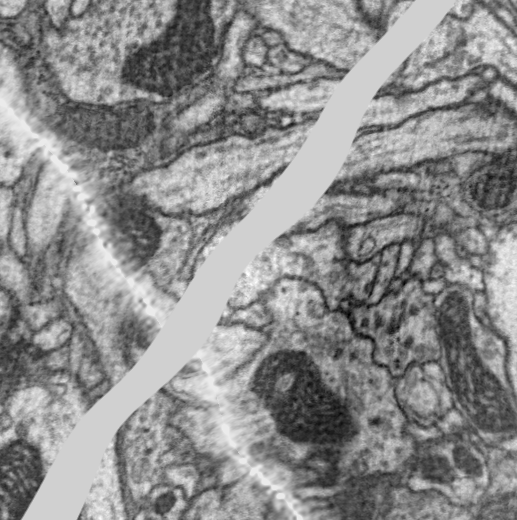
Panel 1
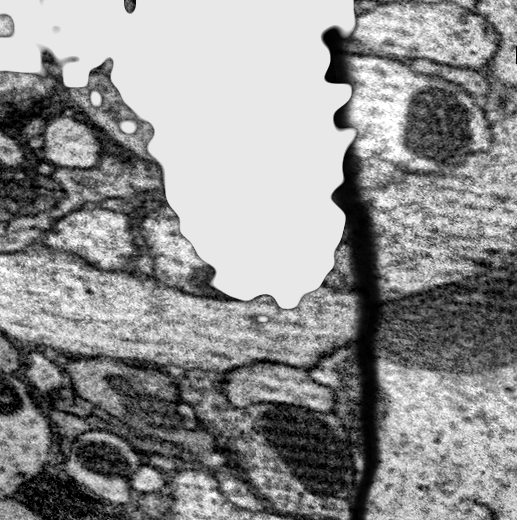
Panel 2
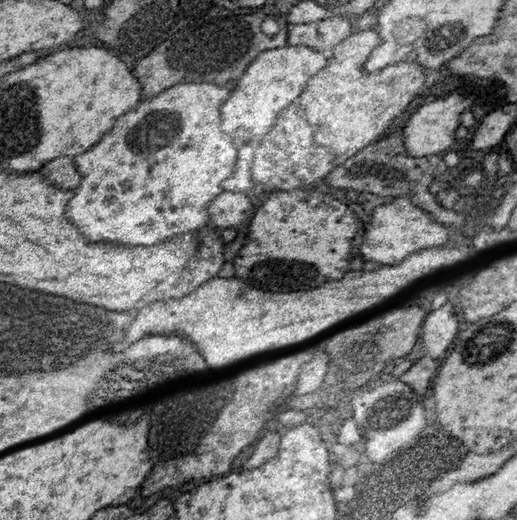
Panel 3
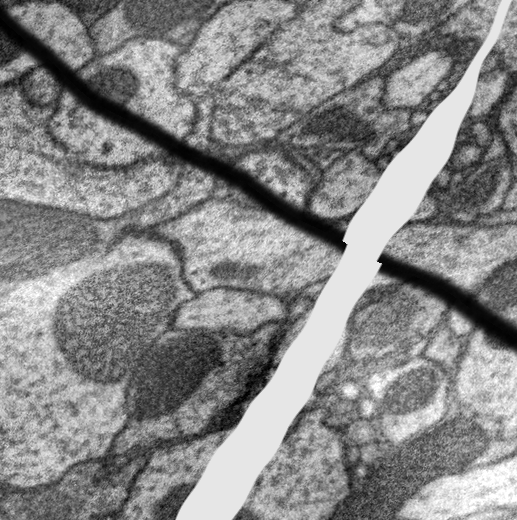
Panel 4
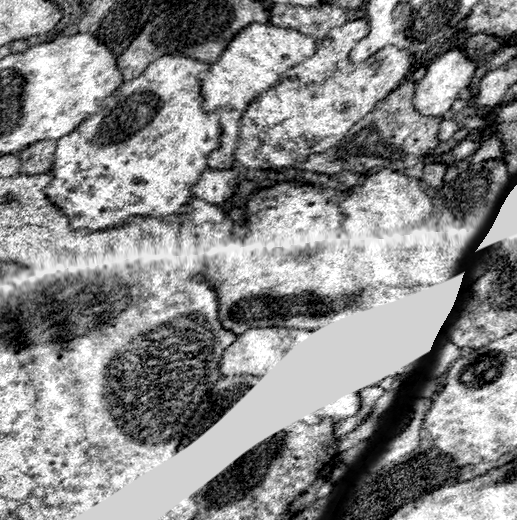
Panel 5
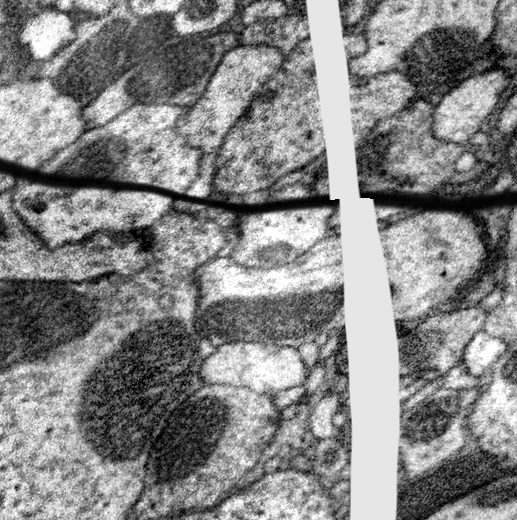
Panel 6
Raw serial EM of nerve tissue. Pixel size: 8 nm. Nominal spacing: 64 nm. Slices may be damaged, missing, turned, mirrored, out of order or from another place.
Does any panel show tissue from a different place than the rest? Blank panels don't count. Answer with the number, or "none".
1

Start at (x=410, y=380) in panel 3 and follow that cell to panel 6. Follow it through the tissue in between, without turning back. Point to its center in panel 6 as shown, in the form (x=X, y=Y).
(x=456, y=378)

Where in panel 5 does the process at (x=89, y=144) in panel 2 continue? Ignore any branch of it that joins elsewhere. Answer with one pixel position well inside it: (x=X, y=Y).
(x=439, y=90)

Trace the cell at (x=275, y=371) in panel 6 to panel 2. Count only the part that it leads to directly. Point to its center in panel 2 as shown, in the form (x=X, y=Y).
(x=269, y=383)

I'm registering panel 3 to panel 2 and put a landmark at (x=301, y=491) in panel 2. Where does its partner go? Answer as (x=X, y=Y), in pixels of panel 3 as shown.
(x=199, y=451)

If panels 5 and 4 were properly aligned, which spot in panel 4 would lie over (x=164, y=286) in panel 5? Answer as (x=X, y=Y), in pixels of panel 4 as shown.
(x=139, y=232)

